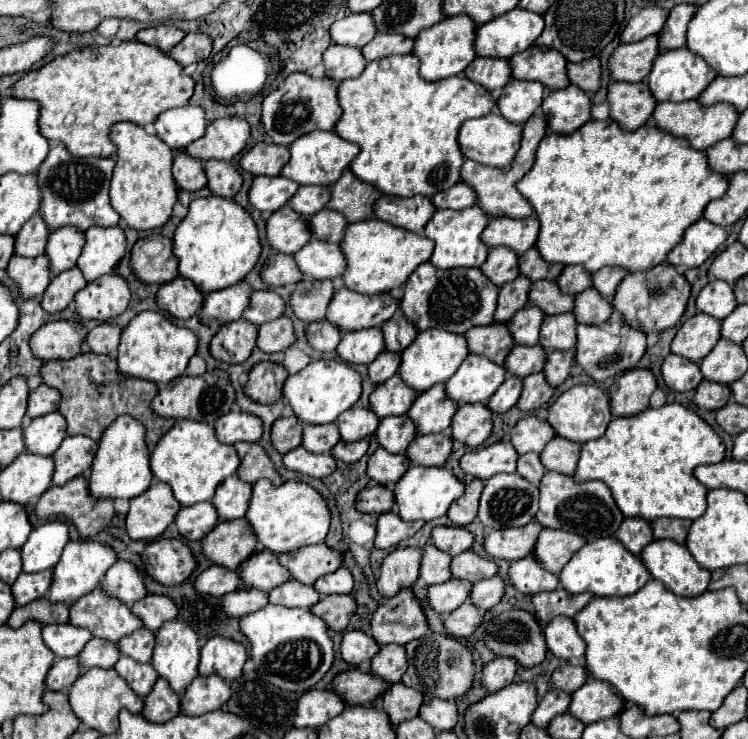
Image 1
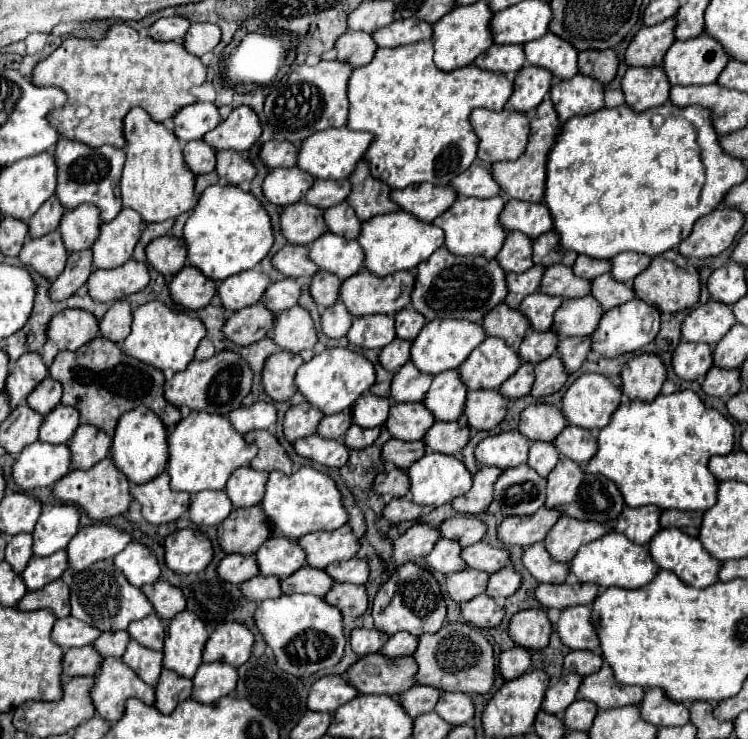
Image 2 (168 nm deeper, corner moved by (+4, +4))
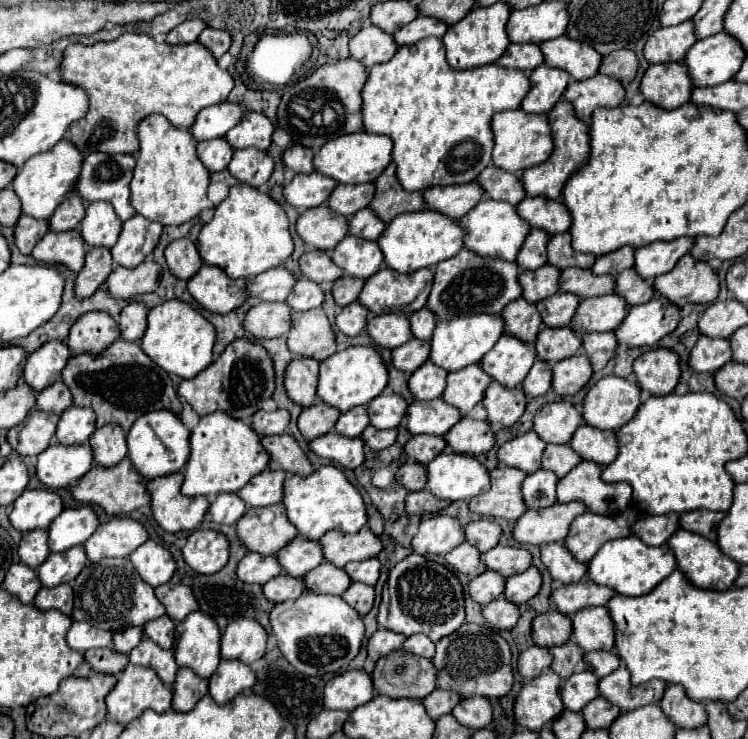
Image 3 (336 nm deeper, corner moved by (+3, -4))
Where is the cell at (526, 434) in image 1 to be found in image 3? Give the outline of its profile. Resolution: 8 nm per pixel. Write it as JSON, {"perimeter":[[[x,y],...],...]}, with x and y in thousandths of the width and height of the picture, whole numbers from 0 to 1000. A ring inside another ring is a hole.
{"perimeter":[[[759,543],[730,545],[714,562],[714,583],[727,599],[759,599],[775,572],[778,562]]]}

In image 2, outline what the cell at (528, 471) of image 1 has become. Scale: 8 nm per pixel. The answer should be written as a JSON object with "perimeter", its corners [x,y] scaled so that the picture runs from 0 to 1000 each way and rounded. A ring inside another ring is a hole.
{"perimeter":[[[726,597],[710,599],[710,610],[707,610],[707,624],[705,627],[723,645],[731,645],[737,640],[737,635],[745,629],[747,621],[750,621],[750,616],[745,613],[745,608],[742,608],[739,599],[726,599]]]}

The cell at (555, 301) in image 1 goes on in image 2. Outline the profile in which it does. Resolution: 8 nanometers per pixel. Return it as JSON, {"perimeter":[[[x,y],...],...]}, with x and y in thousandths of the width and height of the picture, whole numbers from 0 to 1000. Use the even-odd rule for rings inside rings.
{"perimeter":[[[737,359],[731,361],[721,394],[731,399],[750,399],[755,405],[763,402],[782,402],[787,399],[790,380],[782,380],[766,369],[763,361],[755,359]]]}

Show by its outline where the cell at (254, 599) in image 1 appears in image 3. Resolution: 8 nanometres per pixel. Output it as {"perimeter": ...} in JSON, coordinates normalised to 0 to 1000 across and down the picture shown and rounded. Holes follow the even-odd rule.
{"perimeter":[[[372,778],[372,781],[361,783],[358,789],[353,789],[350,800],[353,800],[353,808],[358,813],[377,816],[377,813],[385,813],[385,811],[398,811],[406,797],[404,797],[404,783]]]}

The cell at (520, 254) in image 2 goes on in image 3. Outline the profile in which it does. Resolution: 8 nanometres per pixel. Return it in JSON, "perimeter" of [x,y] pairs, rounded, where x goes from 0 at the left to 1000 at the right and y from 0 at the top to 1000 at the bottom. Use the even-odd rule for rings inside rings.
{"perimeter":[[[709,313],[703,326],[698,329],[690,356],[695,364],[719,364],[730,356],[730,326],[733,318],[727,313]]]}

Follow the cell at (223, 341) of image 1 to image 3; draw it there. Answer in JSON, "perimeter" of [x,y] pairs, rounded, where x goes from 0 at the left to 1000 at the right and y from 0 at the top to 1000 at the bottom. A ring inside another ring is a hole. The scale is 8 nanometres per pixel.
{"perimeter":[[[345,410],[332,418],[326,445],[337,459],[364,459],[388,448],[388,415],[382,410]]]}

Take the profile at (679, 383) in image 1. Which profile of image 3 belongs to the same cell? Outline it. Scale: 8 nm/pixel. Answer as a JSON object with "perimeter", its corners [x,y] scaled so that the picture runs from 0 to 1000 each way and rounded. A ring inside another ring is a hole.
{"perimeter":[[[936,456],[920,483],[920,497],[928,505],[955,505],[979,483],[976,464],[971,459]]]}

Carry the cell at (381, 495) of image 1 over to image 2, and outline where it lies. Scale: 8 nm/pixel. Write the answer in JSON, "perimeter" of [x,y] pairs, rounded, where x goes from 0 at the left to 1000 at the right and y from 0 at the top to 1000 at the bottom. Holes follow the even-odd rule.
{"perimeter":[[[520,632],[504,643],[499,662],[515,673],[541,673],[547,667],[547,645],[541,645],[541,640],[544,637],[533,632]]]}

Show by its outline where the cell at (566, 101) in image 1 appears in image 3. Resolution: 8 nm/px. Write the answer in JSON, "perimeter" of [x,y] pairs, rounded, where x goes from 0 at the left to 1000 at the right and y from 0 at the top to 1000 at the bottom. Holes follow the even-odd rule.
{"perimeter":[[[799,99],[781,110],[762,110],[754,123],[754,134],[767,142],[770,158],[786,166],[794,147],[821,147],[834,137],[834,115]]]}

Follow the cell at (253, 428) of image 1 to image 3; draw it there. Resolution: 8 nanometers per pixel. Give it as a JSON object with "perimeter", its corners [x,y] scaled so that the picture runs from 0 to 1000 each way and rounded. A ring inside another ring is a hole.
{"perimeter":[[[369,553],[369,556],[342,556],[337,562],[337,570],[334,570],[334,578],[348,589],[374,589],[382,583],[385,578],[385,570],[388,570],[388,562],[382,553]]]}

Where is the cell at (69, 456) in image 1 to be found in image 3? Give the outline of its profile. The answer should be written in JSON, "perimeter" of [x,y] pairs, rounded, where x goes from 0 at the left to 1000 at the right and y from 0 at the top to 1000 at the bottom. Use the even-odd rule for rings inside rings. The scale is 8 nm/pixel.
{"perimeter":[[[139,575],[118,594],[126,616],[126,629],[150,632],[168,618],[168,586],[158,575]]]}

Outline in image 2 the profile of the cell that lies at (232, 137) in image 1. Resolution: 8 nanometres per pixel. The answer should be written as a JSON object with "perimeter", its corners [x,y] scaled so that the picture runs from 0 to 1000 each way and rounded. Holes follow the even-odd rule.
{"perimeter":[[[317,145],[309,150],[309,156],[295,164],[285,177],[274,183],[274,191],[295,202],[317,202],[317,204],[333,204],[344,188],[349,185],[352,175],[346,169],[346,158],[336,145]]]}

